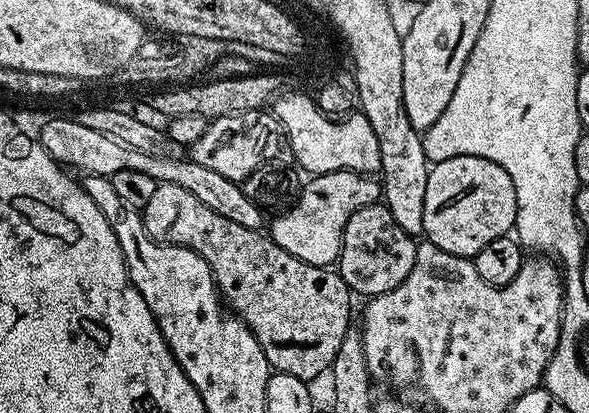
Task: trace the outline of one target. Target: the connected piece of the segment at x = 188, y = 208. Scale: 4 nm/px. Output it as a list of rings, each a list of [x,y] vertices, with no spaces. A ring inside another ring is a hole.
[[[159,183],[156,193],[152,193],[148,205],[142,208],[140,214],[150,238],[158,243],[187,247],[204,257],[204,261],[212,269],[214,284],[218,286],[218,294],[225,306],[246,322],[256,341],[260,341],[260,349],[264,349],[264,357],[268,357],[275,372],[283,371],[292,377],[309,381],[331,366],[344,335],[352,324],[352,292],[349,285],[339,277],[337,270],[308,265],[300,261],[300,257],[292,257],[292,253],[280,249],[280,245],[276,245],[269,234],[244,229],[244,225],[236,225],[236,221],[220,217],[220,213],[208,209],[208,205],[202,204],[197,197],[192,197],[188,189],[180,189],[180,185]]]

